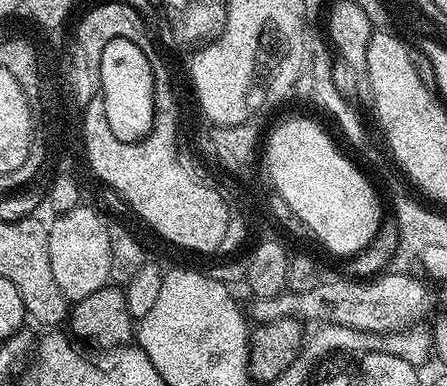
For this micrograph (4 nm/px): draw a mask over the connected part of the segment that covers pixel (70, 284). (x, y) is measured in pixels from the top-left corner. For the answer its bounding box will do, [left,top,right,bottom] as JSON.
[48,204,112,300]

